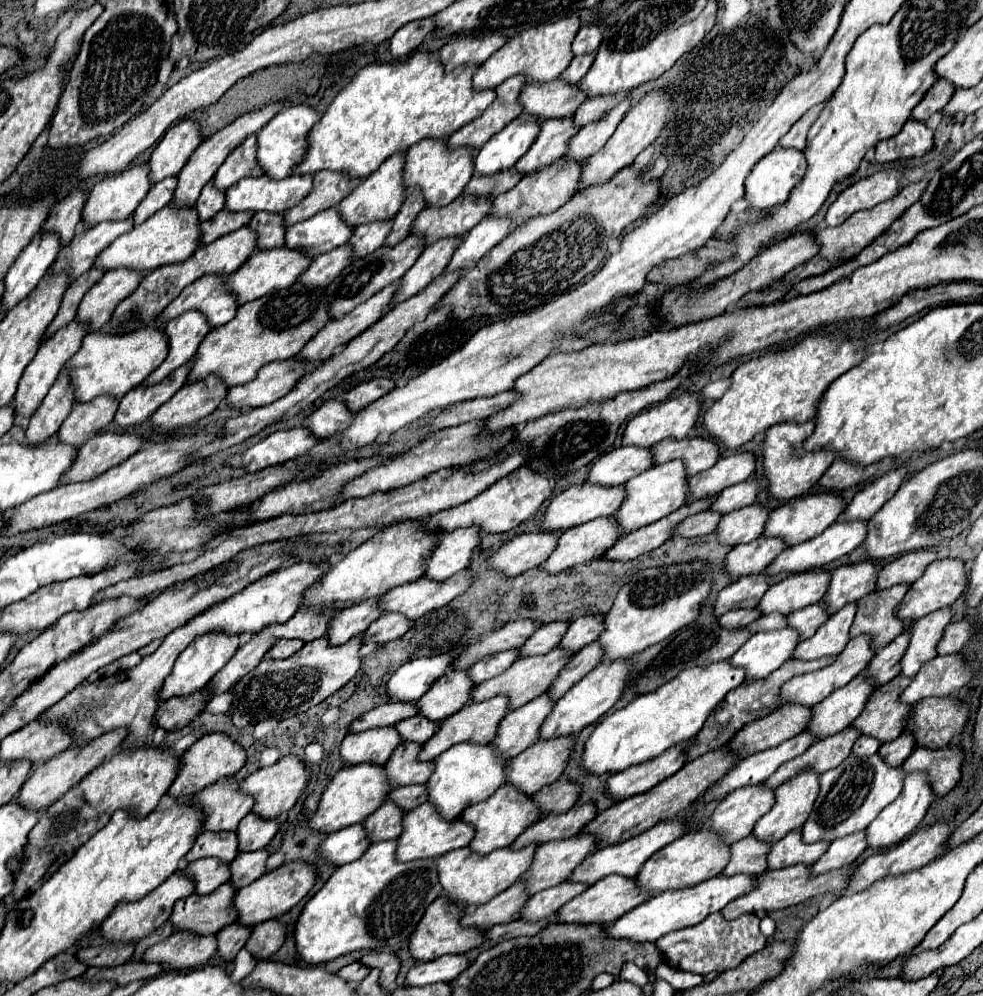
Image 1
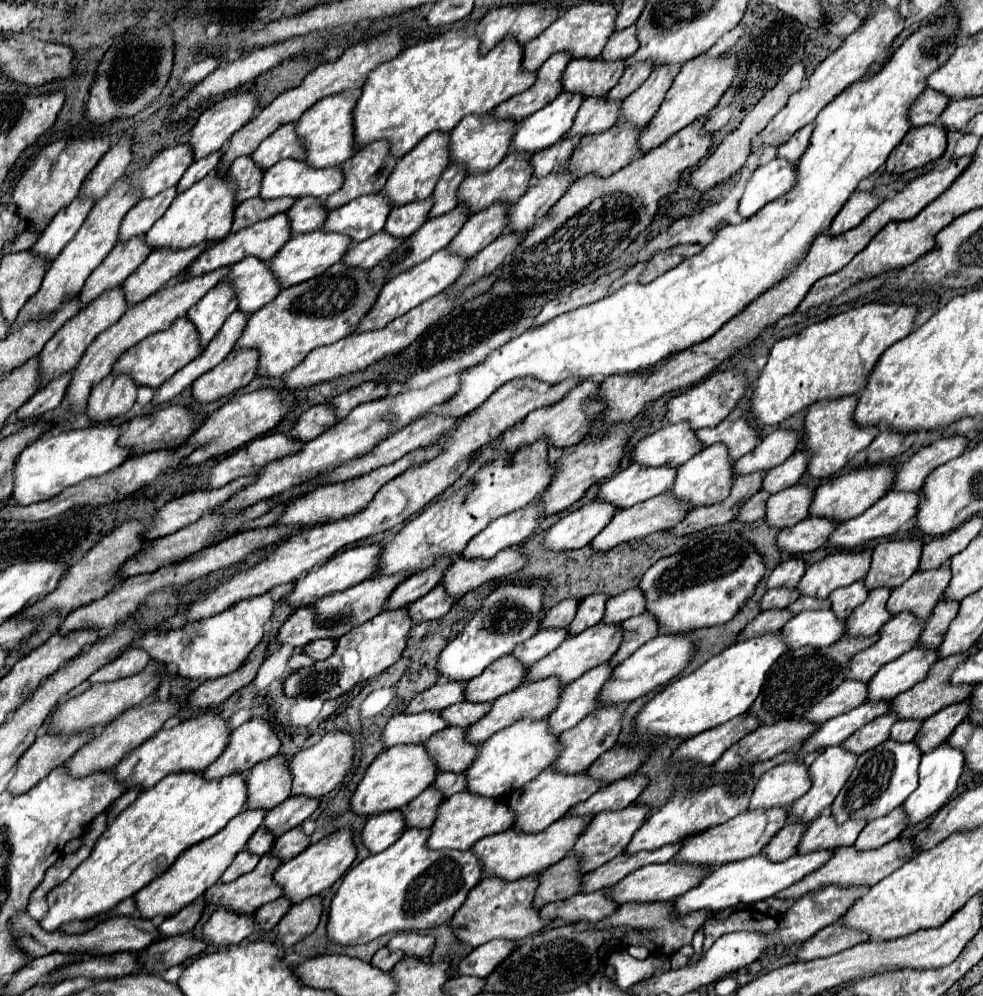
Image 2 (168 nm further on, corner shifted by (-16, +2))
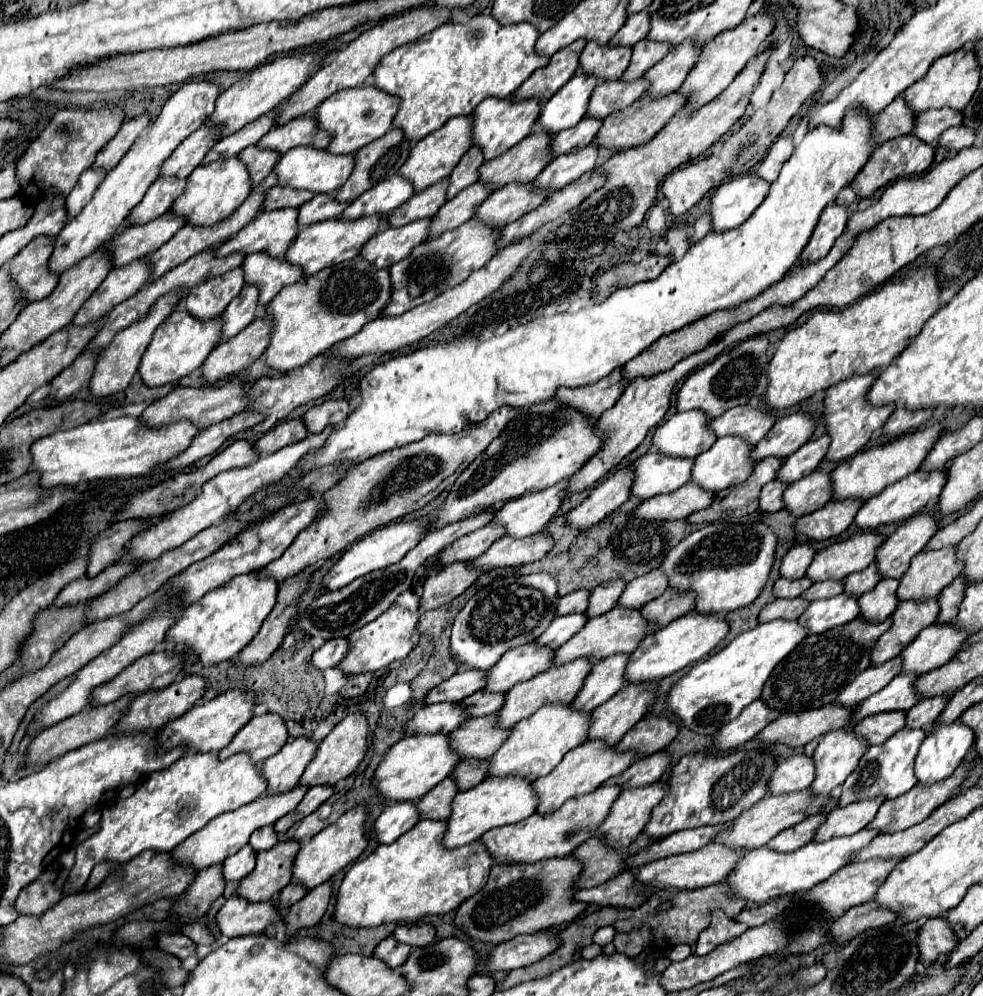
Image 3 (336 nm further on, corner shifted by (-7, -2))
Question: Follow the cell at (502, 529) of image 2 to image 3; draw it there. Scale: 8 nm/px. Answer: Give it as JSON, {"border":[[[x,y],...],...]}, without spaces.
{"border":[[[561,479],[559,483],[543,491],[521,495],[519,499],[505,503],[505,507],[497,511],[493,521],[503,525],[507,535],[511,537],[527,537],[531,533],[537,533],[545,529],[559,511],[567,495],[567,487],[569,479]]]}

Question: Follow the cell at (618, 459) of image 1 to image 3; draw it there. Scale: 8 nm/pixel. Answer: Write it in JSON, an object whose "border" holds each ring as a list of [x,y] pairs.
{"border":[[[683,411],[655,429],[651,449],[669,455],[697,457],[715,441],[717,435],[709,429],[709,417],[703,411]]]}

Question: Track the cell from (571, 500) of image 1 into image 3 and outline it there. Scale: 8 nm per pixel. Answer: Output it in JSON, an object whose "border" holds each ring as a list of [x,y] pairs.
{"border":[[[649,451],[633,463],[635,483],[631,495],[649,499],[683,487],[691,479],[693,463],[693,457],[671,457],[657,451]]]}

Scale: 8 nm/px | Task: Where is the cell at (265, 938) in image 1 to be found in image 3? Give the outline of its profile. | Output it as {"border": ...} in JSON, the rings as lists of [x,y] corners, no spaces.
{"border":[[[327,881],[313,887],[299,903],[291,905],[289,913],[283,917],[287,923],[287,935],[293,935],[303,927],[317,925],[327,911],[331,895],[333,895],[333,887],[331,887],[331,881]]]}

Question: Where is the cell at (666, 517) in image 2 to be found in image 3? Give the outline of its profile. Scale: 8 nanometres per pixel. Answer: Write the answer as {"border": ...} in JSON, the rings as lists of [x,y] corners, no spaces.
{"border":[[[687,483],[677,491],[643,501],[633,515],[643,519],[687,519],[691,513],[709,507],[713,499],[713,491],[701,489],[697,483]]]}

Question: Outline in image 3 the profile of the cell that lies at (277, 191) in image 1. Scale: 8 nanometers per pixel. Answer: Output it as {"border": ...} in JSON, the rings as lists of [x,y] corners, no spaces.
{"border":[[[311,145],[307,147],[295,147],[287,153],[283,153],[281,161],[275,165],[275,173],[279,177],[279,185],[293,187],[293,189],[309,189],[315,193],[333,193],[337,187],[341,187],[355,167],[355,155],[333,155],[325,149],[315,149]]]}

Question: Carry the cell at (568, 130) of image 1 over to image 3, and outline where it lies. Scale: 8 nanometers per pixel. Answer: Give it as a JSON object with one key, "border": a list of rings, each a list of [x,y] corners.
{"border":[[[621,79],[599,83],[591,95],[589,115],[597,119],[605,119],[611,111],[619,111],[621,107],[629,107],[635,99],[639,99],[647,91],[647,79],[635,79],[631,83],[623,83]]]}

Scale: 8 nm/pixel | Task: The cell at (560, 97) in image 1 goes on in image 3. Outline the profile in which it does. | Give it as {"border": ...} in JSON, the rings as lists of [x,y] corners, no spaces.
{"border":[[[589,41],[581,53],[579,71],[595,75],[599,81],[619,79],[631,61],[631,47],[607,47]]]}

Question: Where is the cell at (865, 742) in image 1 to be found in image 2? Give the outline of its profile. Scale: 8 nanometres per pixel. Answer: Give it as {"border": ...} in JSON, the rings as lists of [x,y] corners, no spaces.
{"border":[[[896,721],[890,729],[890,739],[900,741],[900,743],[908,743],[914,739],[920,725],[922,725],[920,721]]]}

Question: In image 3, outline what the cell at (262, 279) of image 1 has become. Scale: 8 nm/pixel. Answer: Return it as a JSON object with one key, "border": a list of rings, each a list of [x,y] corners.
{"border":[[[371,215],[371,217],[363,217],[363,219],[343,219],[343,217],[337,217],[337,219],[327,219],[323,223],[315,223],[311,227],[303,227],[297,235],[297,239],[291,243],[291,247],[287,249],[285,253],[285,259],[291,261],[293,265],[299,265],[303,267],[305,275],[315,275],[317,271],[325,269],[325,267],[331,267],[335,263],[341,263],[341,261],[347,261],[347,259],[355,259],[363,245],[373,237],[377,235],[387,223],[387,217],[385,215]]]}

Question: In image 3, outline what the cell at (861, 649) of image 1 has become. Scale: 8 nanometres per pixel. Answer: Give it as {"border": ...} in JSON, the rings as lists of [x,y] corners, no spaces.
{"border":[[[927,599],[927,601],[901,601],[899,607],[895,609],[893,625],[889,631],[885,631],[879,639],[879,647],[871,653],[871,665],[885,663],[893,657],[897,657],[917,635],[921,629],[929,627],[931,623],[937,621],[939,615],[939,605],[937,599]]]}

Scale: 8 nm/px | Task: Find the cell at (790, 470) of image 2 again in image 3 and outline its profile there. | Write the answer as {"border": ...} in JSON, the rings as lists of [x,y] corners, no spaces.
{"border":[[[821,435],[817,439],[807,441],[801,449],[797,449],[793,455],[787,457],[787,461],[783,463],[783,467],[777,473],[777,479],[783,479],[785,483],[793,483],[799,481],[801,477],[813,473],[817,469],[817,465],[823,461],[827,449],[829,449],[831,437],[829,435]]]}

